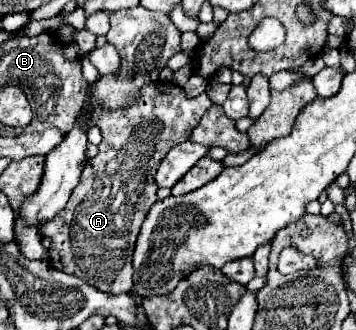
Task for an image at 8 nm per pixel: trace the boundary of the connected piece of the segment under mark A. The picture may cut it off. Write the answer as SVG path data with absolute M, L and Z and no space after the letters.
M170 82L150 84L142 88L142 96L136 104L130 104L122 110L96 110L92 116L92 124L100 128L102 142L98 146L98 156L90 158L82 170L80 184L72 190L68 204L58 212L52 220L44 220L40 224L40 232L52 238L52 246L48 250L50 264L58 270L72 272L90 286L96 286L110 294L130 292L132 290L132 252L140 232L140 224L148 214L148 208L158 200L156 198L156 168L164 154L184 140L188 140L192 128L198 124L202 114L212 106L206 92L196 98L184 96L184 90Z

